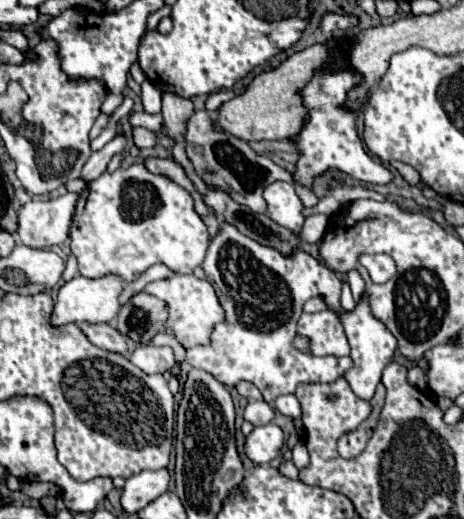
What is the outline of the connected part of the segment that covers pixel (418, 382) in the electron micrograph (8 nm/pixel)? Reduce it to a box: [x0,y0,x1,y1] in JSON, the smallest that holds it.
[407,366,427,390]

